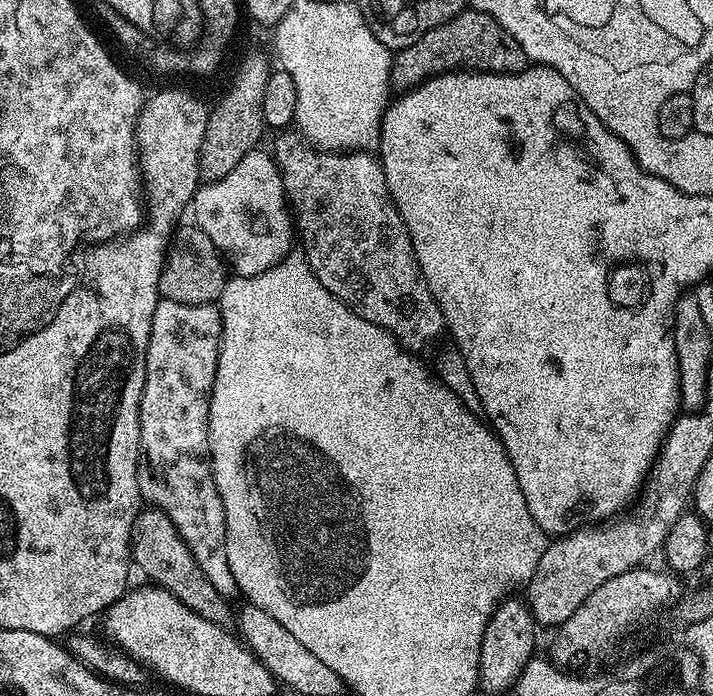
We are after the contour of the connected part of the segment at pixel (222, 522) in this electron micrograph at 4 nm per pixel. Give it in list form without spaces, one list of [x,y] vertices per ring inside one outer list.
[[[163,298],[157,300],[146,350],[146,378],[140,398],[140,464],[136,468],[136,477],[141,497],[169,516],[182,542],[189,547],[194,561],[198,562],[214,589],[220,595],[232,598],[237,595],[238,589],[226,558],[226,510],[214,482],[208,439],[208,407],[212,401],[212,383],[216,377],[219,353],[220,309],[215,303],[183,304]]]

